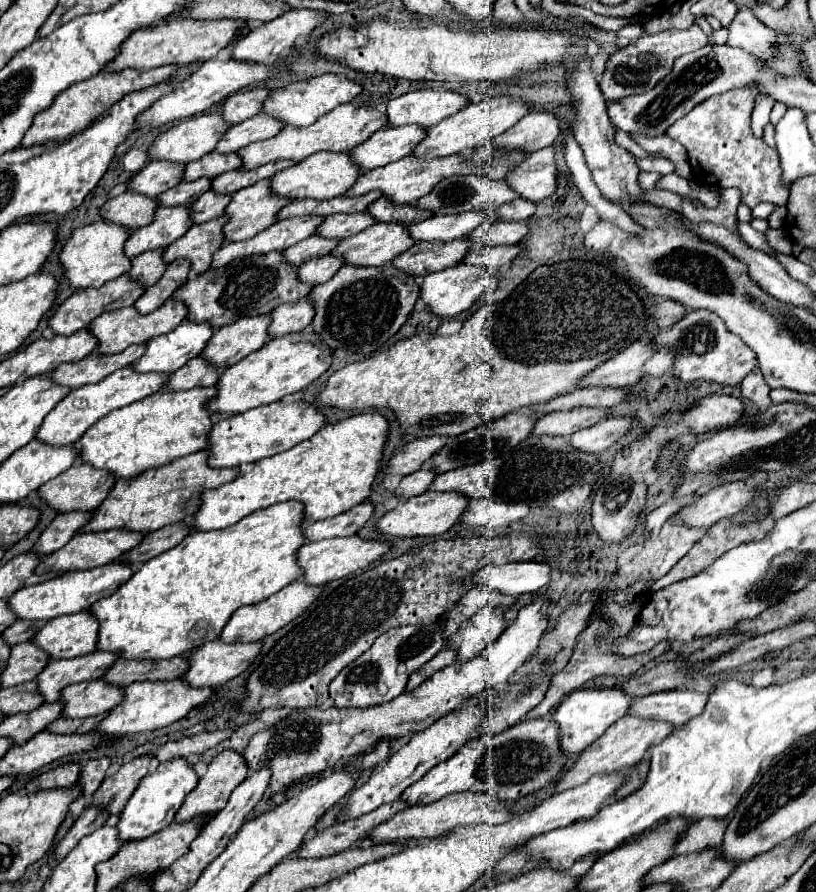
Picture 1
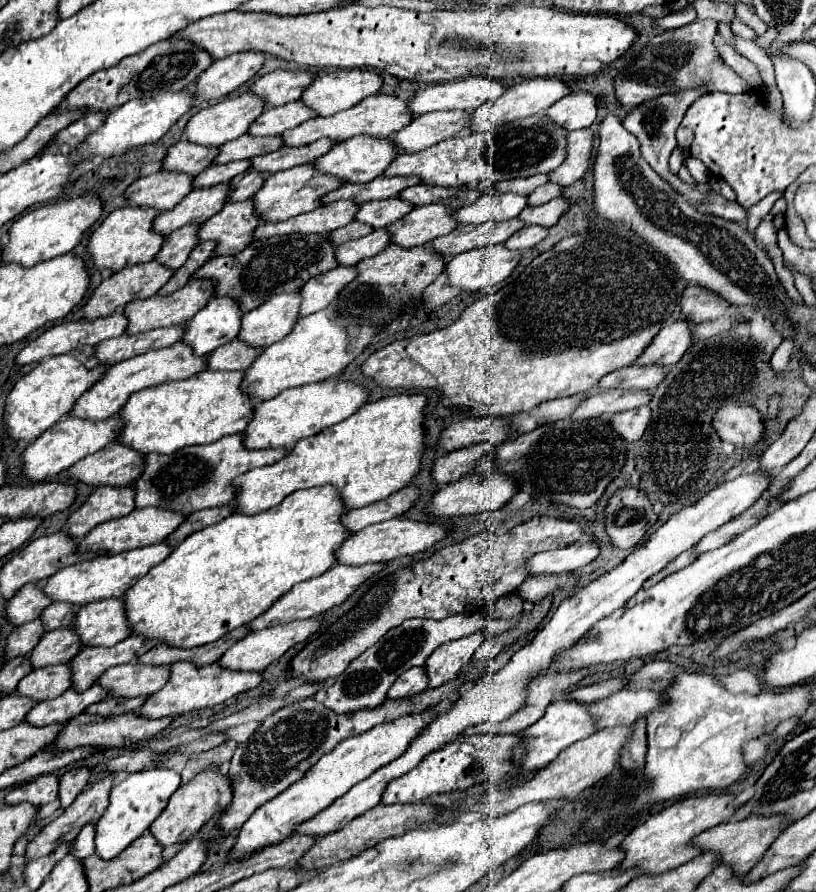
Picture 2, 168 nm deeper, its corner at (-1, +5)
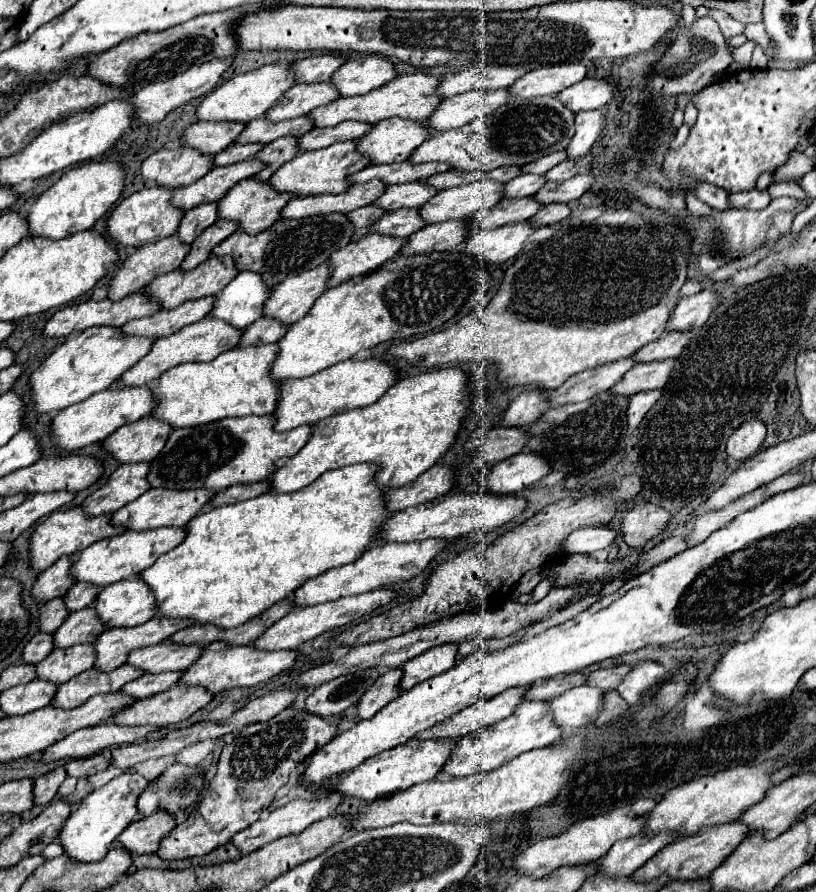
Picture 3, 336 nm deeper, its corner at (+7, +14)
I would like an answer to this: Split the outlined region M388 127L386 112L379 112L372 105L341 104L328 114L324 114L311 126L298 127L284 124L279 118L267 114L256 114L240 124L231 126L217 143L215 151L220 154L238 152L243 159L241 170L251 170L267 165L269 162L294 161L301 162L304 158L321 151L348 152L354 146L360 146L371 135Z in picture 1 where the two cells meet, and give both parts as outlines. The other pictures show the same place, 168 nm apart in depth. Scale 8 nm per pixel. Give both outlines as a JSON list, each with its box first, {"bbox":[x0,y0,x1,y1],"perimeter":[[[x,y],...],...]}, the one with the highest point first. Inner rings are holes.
[{"bbox":[238,104,388,170],"perimeter":[[[341,104],[328,114],[324,114],[311,126],[298,127],[285,125],[277,136],[253,142],[249,146],[244,146],[238,150],[240,159],[243,159],[241,170],[251,170],[267,165],[269,162],[294,161],[301,162],[304,158],[321,151],[348,152],[354,146],[360,146],[366,142],[371,135],[379,130],[388,127],[388,117],[386,112],[379,112],[372,105]]]},{"bbox":[215,113,285,154],"perimeter":[[[262,113],[256,114],[256,116],[240,122],[240,124],[232,125],[220,142],[217,143],[215,151],[220,154],[238,152],[238,150],[243,149],[244,146],[249,146],[253,142],[277,136],[285,125],[283,121],[279,121],[279,118]]]}]

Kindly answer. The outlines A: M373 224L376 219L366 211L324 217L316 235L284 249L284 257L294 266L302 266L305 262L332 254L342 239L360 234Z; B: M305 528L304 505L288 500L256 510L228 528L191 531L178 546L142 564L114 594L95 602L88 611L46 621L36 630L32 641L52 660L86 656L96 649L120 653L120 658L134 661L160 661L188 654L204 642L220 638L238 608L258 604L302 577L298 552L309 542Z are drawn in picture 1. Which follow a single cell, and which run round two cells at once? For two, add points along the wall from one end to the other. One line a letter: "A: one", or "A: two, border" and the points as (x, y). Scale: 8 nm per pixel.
A: two, border (316, 235), (320, 234), (324, 237), (337, 237), (341, 239)
B: two, border (88, 611), (93, 614), (98, 624), (97, 648)

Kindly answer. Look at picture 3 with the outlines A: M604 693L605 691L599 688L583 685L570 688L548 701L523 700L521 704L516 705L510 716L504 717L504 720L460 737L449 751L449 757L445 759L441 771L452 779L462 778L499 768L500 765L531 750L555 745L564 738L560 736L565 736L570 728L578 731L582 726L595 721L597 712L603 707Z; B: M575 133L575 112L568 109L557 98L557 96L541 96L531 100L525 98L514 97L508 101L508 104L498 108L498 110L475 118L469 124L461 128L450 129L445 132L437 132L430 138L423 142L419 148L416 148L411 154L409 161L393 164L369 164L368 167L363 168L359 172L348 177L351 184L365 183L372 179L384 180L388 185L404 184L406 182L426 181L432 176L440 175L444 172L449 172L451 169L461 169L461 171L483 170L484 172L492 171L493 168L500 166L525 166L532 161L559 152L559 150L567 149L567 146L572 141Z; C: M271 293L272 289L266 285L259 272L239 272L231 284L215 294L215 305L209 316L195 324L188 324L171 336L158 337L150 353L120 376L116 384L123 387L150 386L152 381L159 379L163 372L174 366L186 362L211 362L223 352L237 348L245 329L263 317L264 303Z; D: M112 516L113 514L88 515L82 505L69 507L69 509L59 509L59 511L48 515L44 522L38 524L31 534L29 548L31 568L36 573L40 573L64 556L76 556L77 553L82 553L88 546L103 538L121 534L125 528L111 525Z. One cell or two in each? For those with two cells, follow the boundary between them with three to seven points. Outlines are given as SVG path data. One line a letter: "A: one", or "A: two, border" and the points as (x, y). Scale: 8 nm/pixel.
A: two, border (546, 701), (544, 705), (552, 720), (565, 732)
B: two, border (408, 161), (444, 161), (452, 168)
C: two, border (208, 316), (219, 317), (231, 325), (244, 330)
D: one

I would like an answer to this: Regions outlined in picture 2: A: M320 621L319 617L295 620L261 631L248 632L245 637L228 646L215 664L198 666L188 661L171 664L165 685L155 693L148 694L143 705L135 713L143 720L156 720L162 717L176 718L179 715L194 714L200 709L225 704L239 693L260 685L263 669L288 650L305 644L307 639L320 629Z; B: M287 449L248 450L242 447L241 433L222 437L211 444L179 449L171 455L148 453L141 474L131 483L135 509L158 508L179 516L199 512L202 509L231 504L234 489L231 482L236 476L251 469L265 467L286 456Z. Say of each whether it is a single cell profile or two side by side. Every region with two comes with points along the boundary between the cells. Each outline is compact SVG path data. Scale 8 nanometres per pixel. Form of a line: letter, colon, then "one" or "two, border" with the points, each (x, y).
A: two, border (214, 664), (222, 668), (260, 672)
B: one

